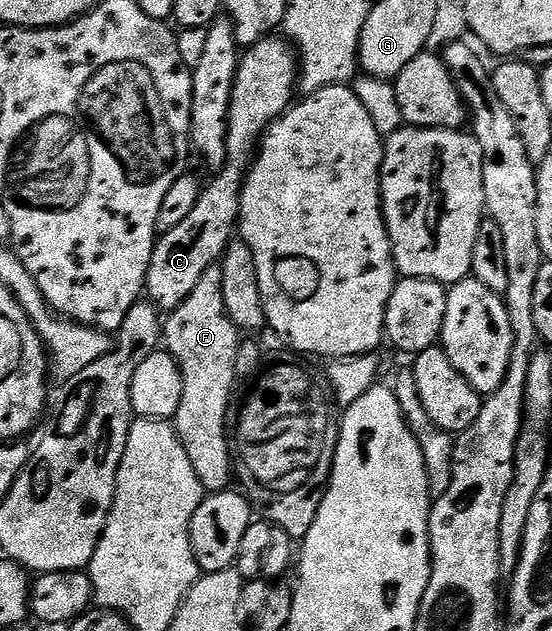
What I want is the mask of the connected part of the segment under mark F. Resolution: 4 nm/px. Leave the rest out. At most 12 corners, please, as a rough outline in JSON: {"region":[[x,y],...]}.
{"region":[[218,265],[166,316],[173,420],[204,492],[233,483],[227,406],[241,332]]}

